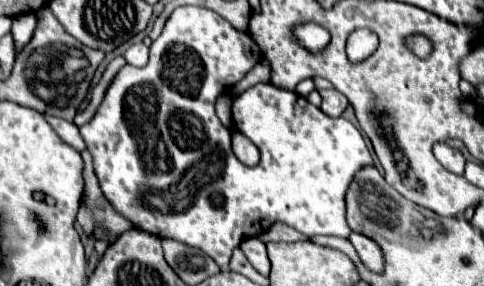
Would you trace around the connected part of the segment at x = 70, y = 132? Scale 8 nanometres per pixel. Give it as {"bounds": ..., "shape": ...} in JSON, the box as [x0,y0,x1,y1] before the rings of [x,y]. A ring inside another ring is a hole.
{"bounds":[47,117,85,151],"shape":[[[47,117],[47,121],[51,123],[51,127],[57,131],[57,135],[69,143],[71,147],[75,147],[77,151],[83,151],[85,149],[85,141],[81,139],[81,133],[79,133],[79,127],[65,121],[65,119],[53,119],[53,117]]]}

